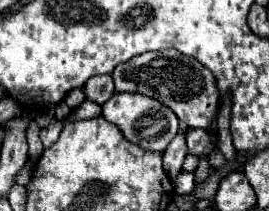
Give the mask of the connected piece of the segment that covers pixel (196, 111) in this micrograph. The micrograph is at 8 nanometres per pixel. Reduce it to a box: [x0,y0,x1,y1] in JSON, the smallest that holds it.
[112,50,218,128]

